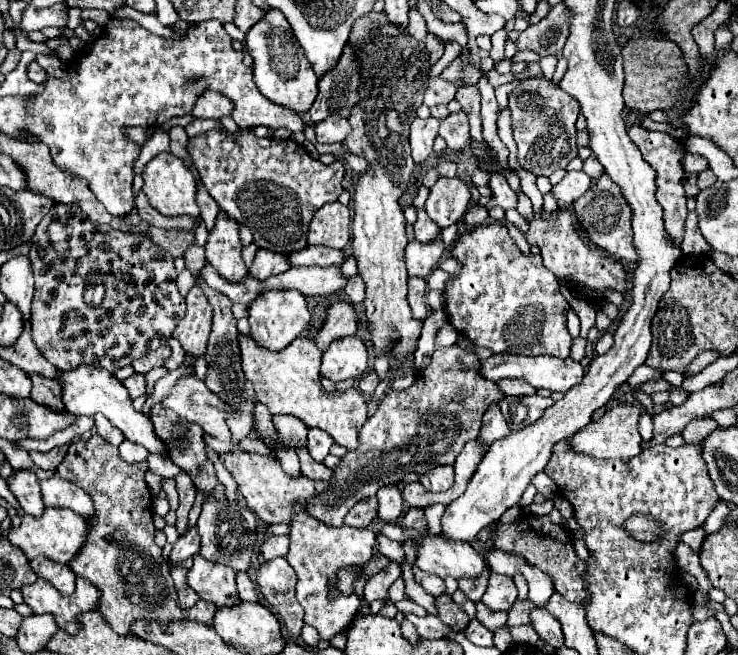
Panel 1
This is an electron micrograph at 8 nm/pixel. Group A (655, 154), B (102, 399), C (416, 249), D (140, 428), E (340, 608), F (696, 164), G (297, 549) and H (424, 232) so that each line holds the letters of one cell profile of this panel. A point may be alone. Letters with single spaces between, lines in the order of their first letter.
A
B D
C
E G
F
H

